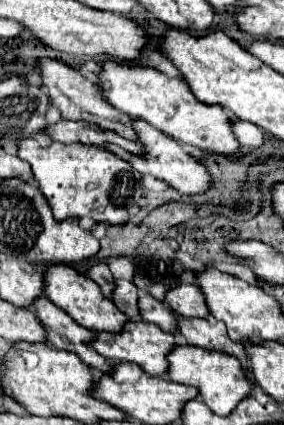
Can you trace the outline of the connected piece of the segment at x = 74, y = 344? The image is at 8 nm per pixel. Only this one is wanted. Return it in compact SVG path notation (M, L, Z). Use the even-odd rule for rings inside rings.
M43 297L33 299L27 309L33 311L35 317L41 321L51 347L71 351L79 355L79 359L83 359L83 363L87 363L89 367L95 367L99 371L109 371L111 363L107 363L107 359L103 359L93 349L83 345L85 339L93 339L93 331L75 323L63 309L55 307L49 299Z

